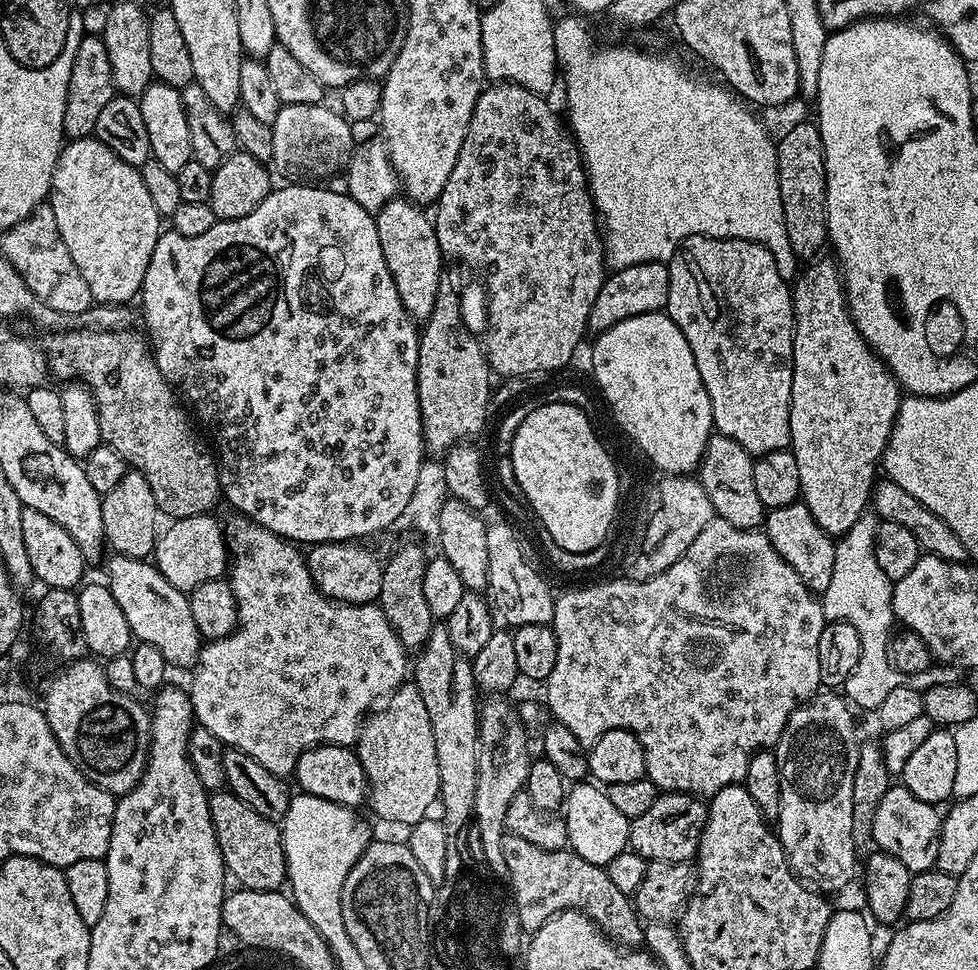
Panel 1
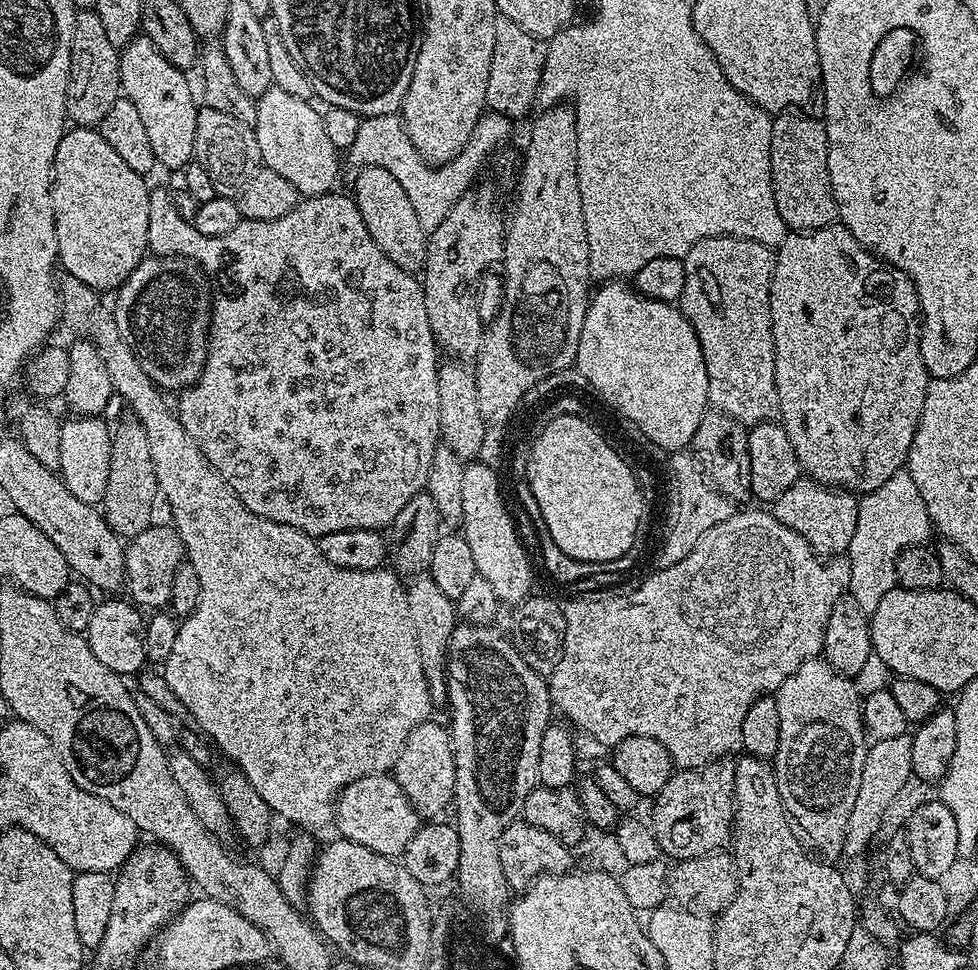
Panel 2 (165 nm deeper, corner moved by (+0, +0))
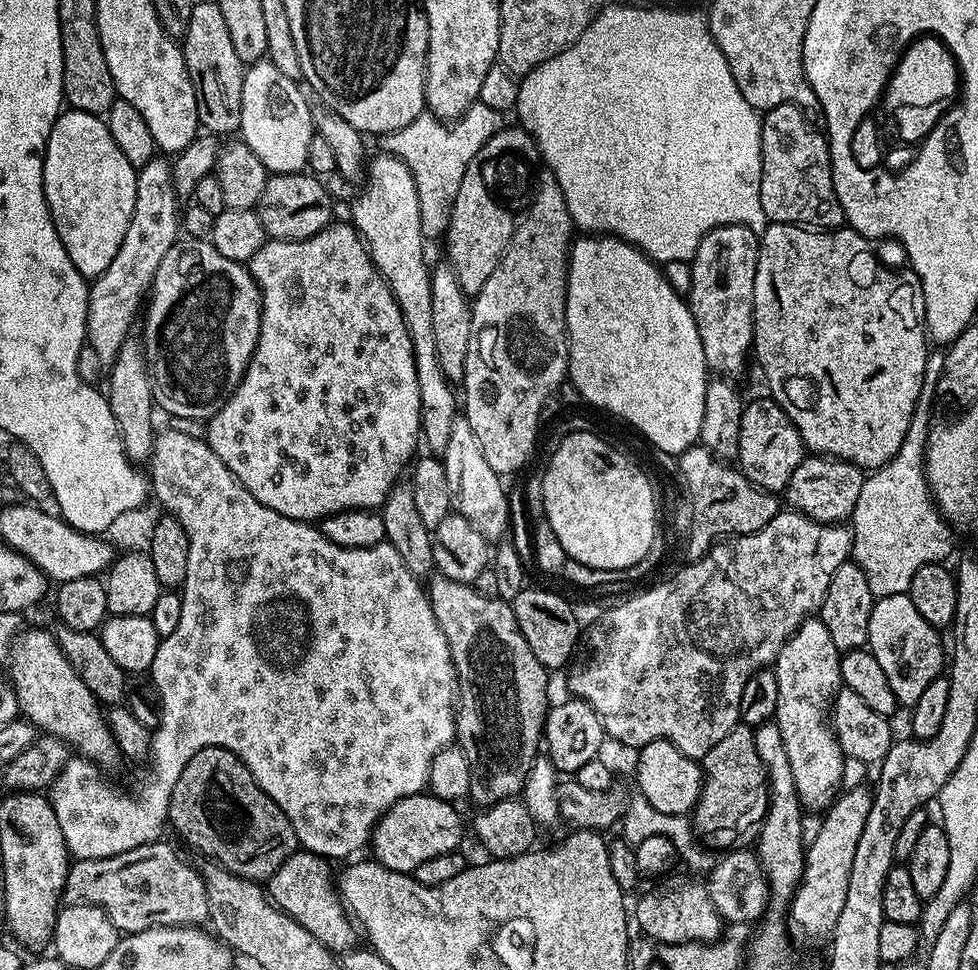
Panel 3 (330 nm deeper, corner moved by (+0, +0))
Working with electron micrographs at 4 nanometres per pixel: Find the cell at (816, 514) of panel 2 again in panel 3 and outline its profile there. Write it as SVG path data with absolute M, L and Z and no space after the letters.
M808 454L798 462L794 474L790 474L790 482L784 487L782 496L789 509L820 524L839 524L851 517L858 494L862 494L865 475L865 469L856 464L835 460L832 456Z

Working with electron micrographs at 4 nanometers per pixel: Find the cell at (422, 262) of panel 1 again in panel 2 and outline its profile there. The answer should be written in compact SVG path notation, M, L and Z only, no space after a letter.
M382 166L363 167L355 175L354 199L358 214L362 214L362 222L366 222L366 230L370 230L370 238L374 238L378 250L382 250L394 266L413 274L419 273L428 253L428 241L410 198L406 198L406 190L402 190L402 185L388 171L382 170Z

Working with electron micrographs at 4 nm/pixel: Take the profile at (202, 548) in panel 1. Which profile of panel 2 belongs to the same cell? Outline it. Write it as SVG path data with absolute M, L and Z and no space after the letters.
M153 523L142 530L142 534L131 537L124 550L124 584L128 588L127 595L131 603L144 610L164 610L169 607L168 599L174 574L186 560L180 535L175 528L164 524Z

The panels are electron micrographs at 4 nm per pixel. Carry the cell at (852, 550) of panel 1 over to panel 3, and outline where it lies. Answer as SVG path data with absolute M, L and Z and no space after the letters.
M925 382L922 390L918 390L914 414L910 414L910 427L906 429L906 438L902 438L902 446L898 446L898 454L881 468L865 475L862 494L858 494L858 502L850 517L851 559L866 574L866 582L870 582L870 590L876 598L907 593L916 571L922 570L922 566L927 564L947 561L947 556L952 552L953 529L949 521L940 515L940 509L936 507L932 493L928 490L928 480L924 477L924 449L928 446L928 433L933 423L932 403L935 400L938 400L937 389L931 383Z

